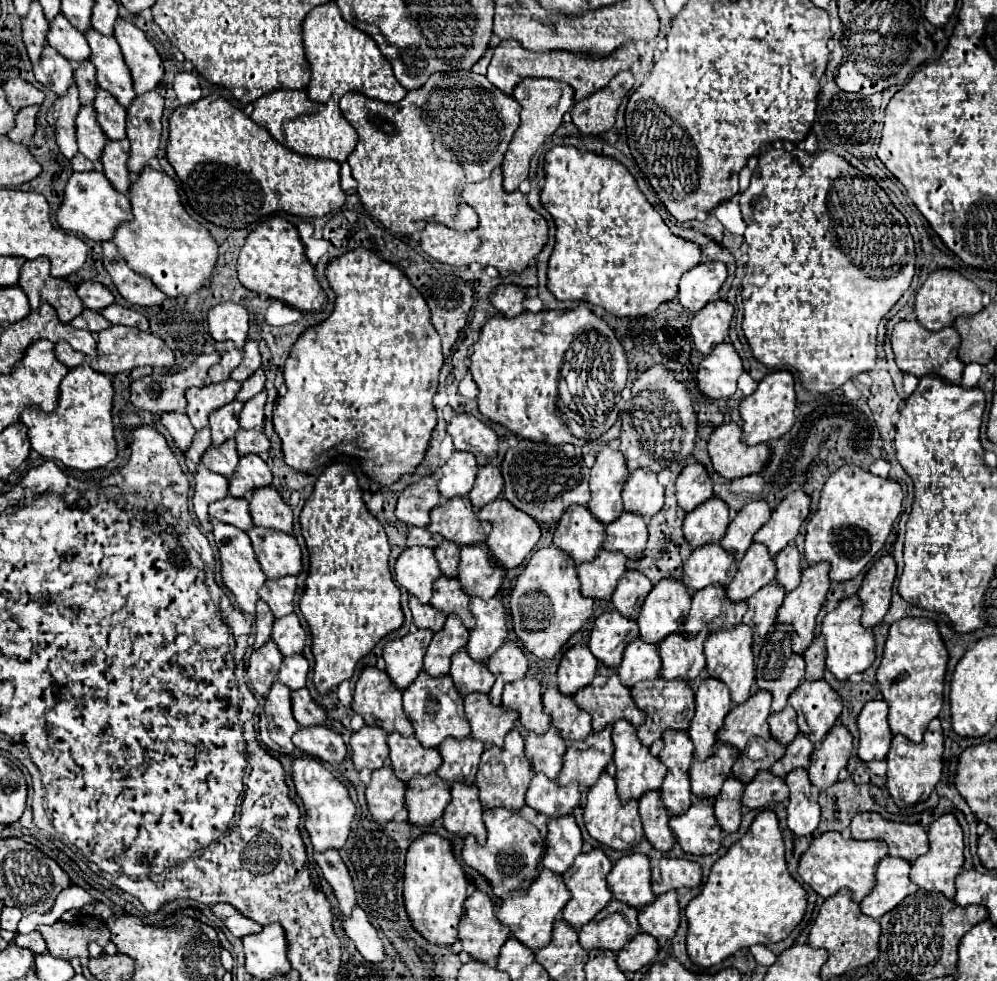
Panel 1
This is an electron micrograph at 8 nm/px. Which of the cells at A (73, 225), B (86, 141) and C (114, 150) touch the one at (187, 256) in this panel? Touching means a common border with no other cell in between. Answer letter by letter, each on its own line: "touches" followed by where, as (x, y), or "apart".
A: touches (124, 220)
B: apart
C: touches (130, 185)

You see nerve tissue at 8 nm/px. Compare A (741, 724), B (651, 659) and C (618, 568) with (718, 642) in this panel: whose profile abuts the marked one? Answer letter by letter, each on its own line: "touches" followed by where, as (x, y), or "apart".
A: touches (744, 701)
B: apart
C: apart

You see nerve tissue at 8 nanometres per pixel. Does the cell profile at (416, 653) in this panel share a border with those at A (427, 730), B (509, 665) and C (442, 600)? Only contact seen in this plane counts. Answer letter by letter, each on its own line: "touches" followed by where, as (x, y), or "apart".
A: touches (413, 681)
B: apart
C: apart

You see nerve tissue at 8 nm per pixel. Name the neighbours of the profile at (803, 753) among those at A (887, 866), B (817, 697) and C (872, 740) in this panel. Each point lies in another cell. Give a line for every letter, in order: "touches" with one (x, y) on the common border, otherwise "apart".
A: apart
B: touches (808, 738)
C: apart

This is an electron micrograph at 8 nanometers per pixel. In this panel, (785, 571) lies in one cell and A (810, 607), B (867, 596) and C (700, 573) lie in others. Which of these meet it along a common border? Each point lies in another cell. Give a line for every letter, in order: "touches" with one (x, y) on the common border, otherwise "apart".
A: touches (798, 583)
B: apart
C: apart

